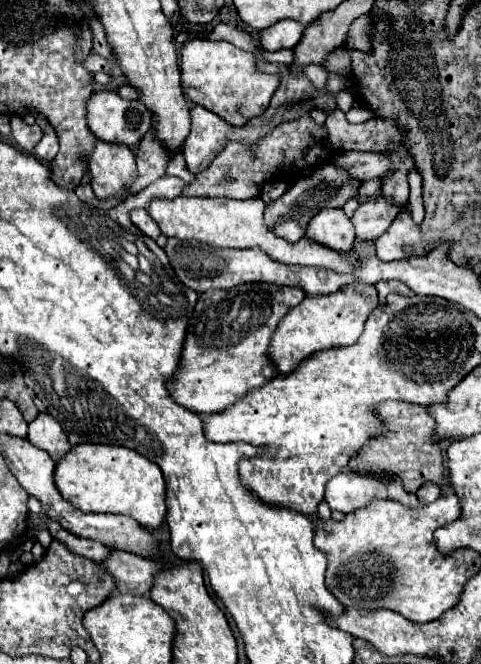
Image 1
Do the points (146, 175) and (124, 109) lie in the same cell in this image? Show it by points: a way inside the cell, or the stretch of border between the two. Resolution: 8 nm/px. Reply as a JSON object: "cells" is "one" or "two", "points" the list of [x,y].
{"cells":"two","points":[[134,149],[137,147],[138,143],[147,135],[147,132],[150,129],[152,129]]}

